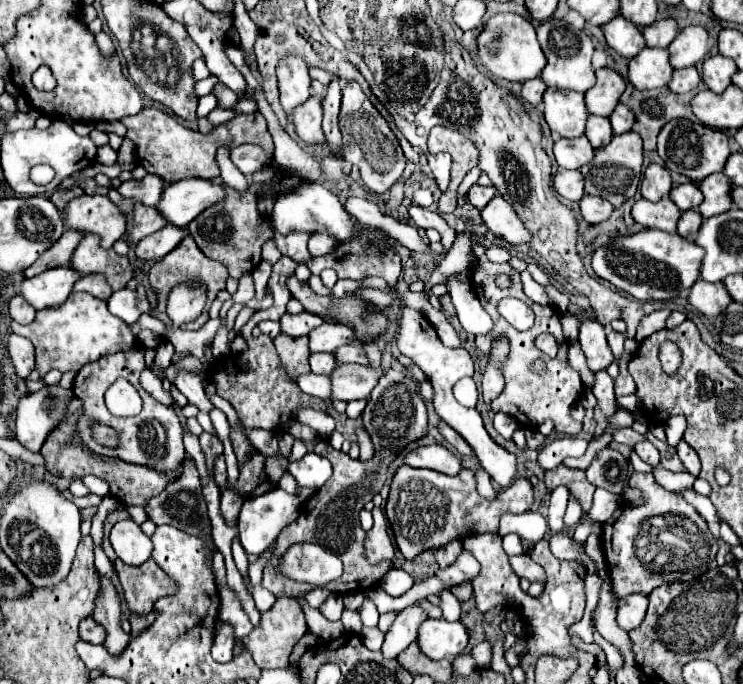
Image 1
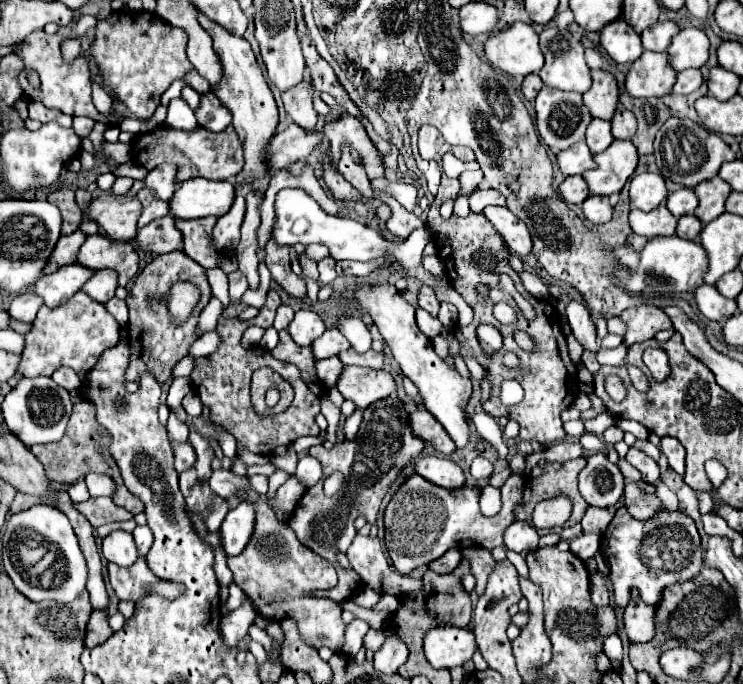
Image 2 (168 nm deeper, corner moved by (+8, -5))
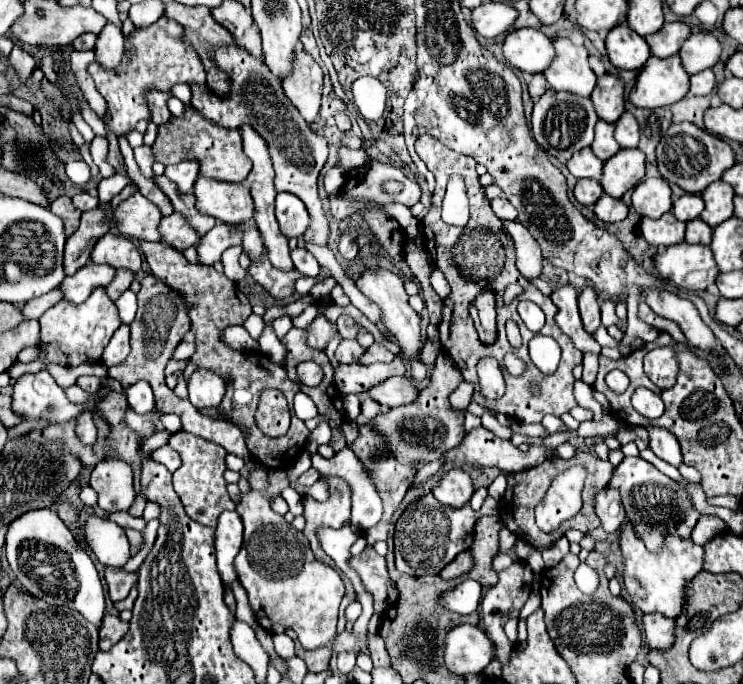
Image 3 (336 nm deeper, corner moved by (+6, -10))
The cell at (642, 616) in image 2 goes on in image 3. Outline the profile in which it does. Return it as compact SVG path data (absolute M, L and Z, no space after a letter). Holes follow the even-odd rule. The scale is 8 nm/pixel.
M646 614L644 616L644 642L654 650L670 650L674 644L674 618L666 618L662 614Z

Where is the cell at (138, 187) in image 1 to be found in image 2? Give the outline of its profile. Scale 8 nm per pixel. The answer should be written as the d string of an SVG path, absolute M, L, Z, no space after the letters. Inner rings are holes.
M168 163L158 165L156 169L148 171L144 179L144 187L152 189L154 195L160 197L162 201L168 201L178 187L174 181L174 175L176 175L176 165L168 165Z

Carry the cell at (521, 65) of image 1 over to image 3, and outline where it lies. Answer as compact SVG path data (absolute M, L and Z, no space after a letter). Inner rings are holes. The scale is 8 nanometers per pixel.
M536 28L512 30L504 40L506 62L522 72L544 72L554 60L552 40Z

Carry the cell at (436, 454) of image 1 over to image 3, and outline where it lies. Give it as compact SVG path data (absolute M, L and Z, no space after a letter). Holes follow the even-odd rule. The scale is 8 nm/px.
M454 468L442 476L440 484L432 490L432 494L436 496L438 502L452 506L452 508L460 508L466 502L470 502L474 494L474 484L468 472Z

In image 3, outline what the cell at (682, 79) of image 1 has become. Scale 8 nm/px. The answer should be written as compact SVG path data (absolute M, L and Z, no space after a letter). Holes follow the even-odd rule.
M704 70L704 72L698 72L690 78L692 86L690 86L690 94L694 96L706 96L706 94L712 94L714 88L716 88L716 76L712 70Z

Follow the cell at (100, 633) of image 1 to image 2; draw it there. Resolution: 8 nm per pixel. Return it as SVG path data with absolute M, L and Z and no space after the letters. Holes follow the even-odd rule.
M94 611L90 615L90 621L88 621L84 645L86 647L96 647L96 645L104 643L110 635L112 635L112 629L108 625L108 615L102 613L102 611Z

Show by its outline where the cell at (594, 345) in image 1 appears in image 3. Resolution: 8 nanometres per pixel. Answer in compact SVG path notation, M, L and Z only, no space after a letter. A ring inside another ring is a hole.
M586 286L578 296L578 306L580 306L580 316L584 322L584 328L586 328L586 332L592 334L600 326L598 292L592 286Z

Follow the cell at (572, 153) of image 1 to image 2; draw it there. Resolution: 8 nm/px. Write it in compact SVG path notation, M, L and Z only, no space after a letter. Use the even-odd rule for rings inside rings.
M584 141L560 151L556 155L556 159L558 159L558 169L564 175L578 175L578 173L584 173L586 169L596 167L596 163L592 159L592 153L590 153L590 149Z

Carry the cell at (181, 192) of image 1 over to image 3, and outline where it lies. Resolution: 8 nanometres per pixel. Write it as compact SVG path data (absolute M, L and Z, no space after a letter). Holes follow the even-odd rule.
M200 176L194 184L196 206L202 214L226 224L244 224L254 216L254 200L244 184Z

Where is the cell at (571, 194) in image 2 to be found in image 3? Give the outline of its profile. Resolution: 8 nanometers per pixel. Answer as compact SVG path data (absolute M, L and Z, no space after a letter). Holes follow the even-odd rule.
M578 180L574 196L582 206L592 206L602 196L602 184L598 180Z

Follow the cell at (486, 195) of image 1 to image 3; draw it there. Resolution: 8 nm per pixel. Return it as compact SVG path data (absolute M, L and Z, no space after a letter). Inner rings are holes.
M496 198L496 200L492 200L492 210L494 210L502 220L516 220L516 218L518 218L516 208L514 208L506 198Z

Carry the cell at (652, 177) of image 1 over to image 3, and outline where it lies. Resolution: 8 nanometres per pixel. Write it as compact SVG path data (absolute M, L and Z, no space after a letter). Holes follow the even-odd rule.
M664 178L642 180L632 194L632 206L640 216L660 218L672 208L672 190Z

